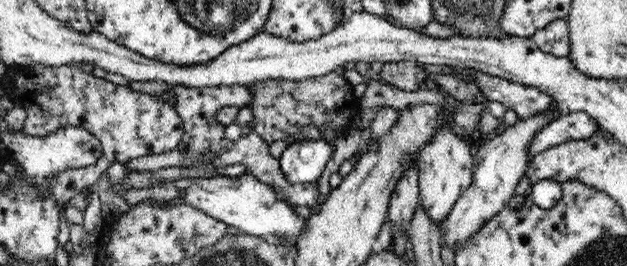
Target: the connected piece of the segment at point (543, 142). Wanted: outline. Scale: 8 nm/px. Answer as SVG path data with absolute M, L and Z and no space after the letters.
M578 111L578 113L568 112L556 117L548 125L540 127L527 143L527 169L516 186L516 195L524 197L528 193L527 174L534 155L538 155L542 151L548 151L550 147L558 147L562 143L568 143L568 141L588 139L596 133L598 128L598 124L594 122L594 119L583 111Z

